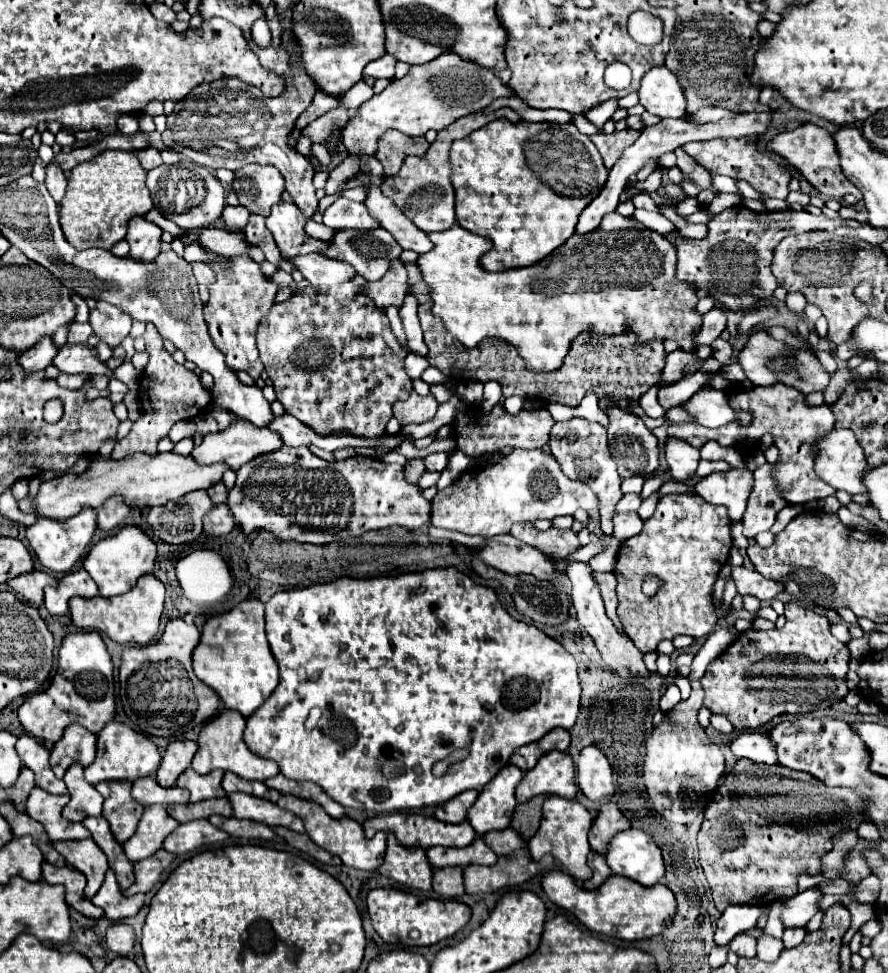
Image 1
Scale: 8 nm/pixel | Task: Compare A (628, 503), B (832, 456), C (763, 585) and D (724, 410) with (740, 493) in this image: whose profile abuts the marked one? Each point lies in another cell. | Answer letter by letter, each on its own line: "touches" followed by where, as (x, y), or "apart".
A: apart
B: apart
C: apart
D: apart

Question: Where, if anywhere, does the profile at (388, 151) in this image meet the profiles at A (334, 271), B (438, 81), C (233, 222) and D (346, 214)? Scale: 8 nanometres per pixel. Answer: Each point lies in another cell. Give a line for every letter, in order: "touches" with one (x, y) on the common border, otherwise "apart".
A: apart
B: touches (396, 130)
C: apart
D: apart

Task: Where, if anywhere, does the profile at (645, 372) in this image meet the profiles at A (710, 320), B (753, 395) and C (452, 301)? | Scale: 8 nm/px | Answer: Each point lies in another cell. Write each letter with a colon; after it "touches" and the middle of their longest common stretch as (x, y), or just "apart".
A: apart
B: apart
C: touches (571, 346)

